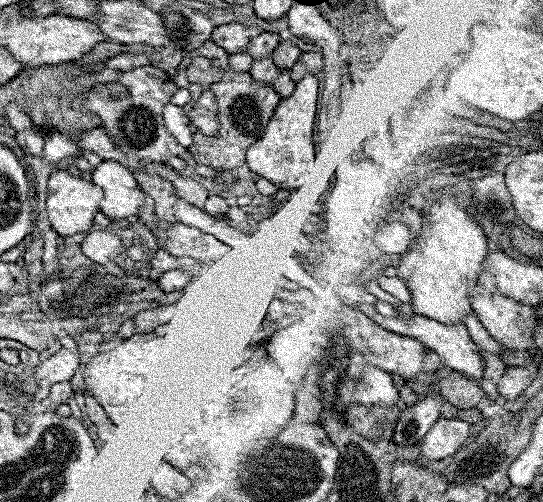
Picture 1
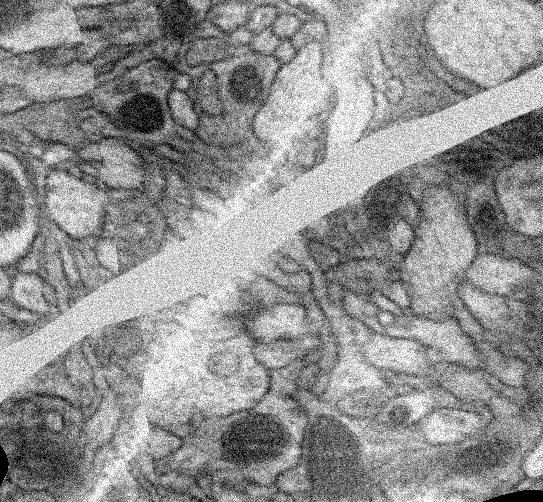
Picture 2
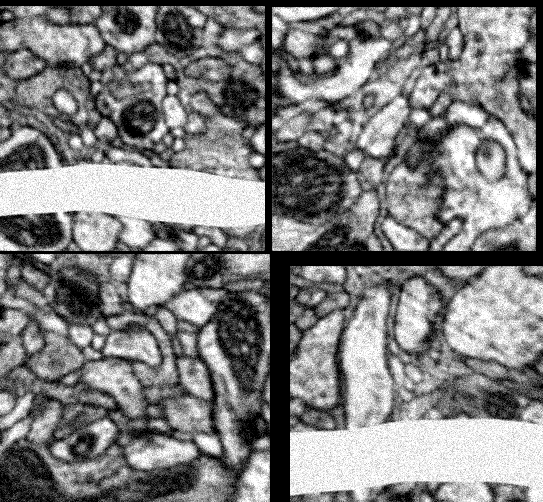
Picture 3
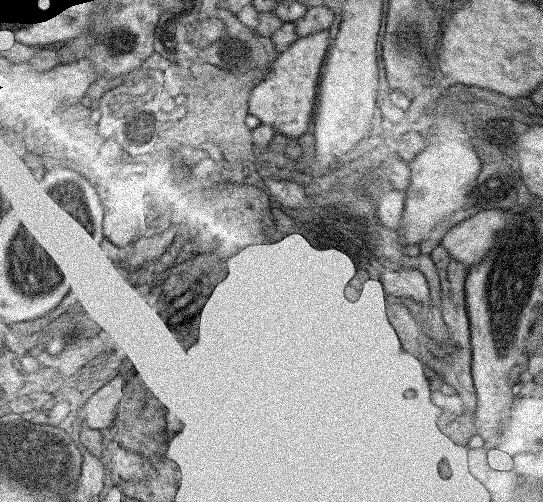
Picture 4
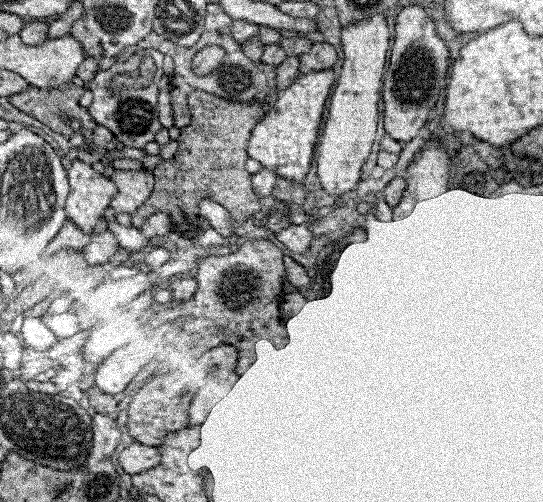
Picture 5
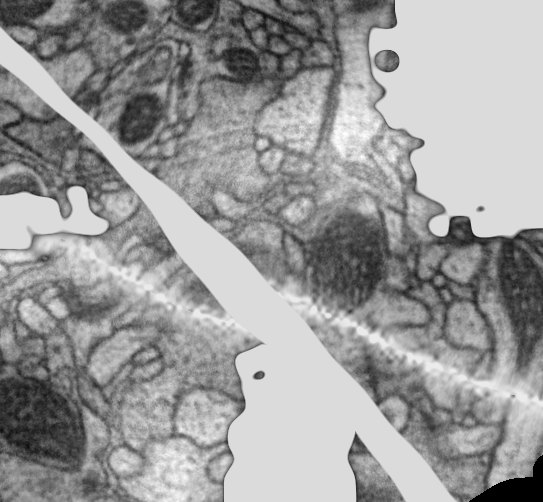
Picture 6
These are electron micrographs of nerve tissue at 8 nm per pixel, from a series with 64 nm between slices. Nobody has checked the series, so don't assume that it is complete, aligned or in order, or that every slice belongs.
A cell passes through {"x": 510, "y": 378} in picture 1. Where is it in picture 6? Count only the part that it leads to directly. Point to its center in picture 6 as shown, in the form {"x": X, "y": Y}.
{"x": 465, "y": 327}

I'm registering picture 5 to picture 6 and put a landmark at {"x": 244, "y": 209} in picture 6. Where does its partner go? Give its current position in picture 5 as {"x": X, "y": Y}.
{"x": 241, "y": 231}

